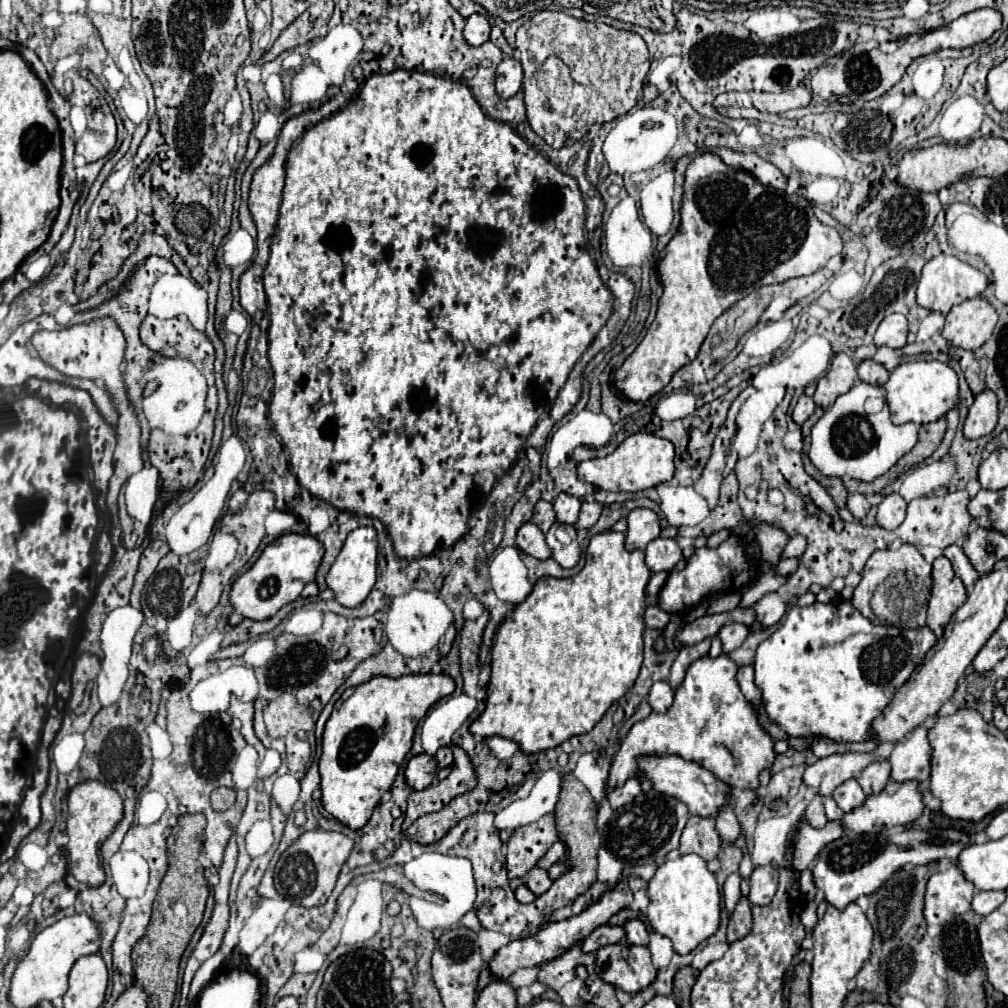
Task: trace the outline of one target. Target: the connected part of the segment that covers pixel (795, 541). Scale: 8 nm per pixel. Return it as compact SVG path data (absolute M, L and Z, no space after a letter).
M795 535L795 537L791 537L791 539L789 539L789 543L785 545L781 559L787 559L787 557L799 557L799 555L803 555L805 547L807 547L807 541L805 541L805 537L801 537L801 535Z

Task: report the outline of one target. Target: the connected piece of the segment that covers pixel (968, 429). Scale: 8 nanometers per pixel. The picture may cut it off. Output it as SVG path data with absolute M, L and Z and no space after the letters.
M985 389L975 397L969 415L963 425L963 435L969 439L981 439L989 435L997 425L997 397L993 391Z

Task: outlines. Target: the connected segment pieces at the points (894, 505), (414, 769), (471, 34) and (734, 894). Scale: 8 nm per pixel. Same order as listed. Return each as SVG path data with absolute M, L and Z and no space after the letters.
M899 493L885 495L877 507L877 525L887 531L897 529L905 519L905 509L907 509L907 503Z
M421 753L421 755L415 755L407 761L407 767L405 767L405 783L415 789L415 791L421 791L425 787L429 787L433 781L435 781L435 775L437 775L437 763L431 755L427 753Z
M471 15L465 19L465 27L463 27L463 37L469 45L483 45L489 39L491 33L491 25L487 23L487 17L483 15Z
M731 873L723 885L723 899L725 899L725 909L727 913L733 913L737 901L741 899L741 891L739 891L739 883L741 883L741 877L739 873Z

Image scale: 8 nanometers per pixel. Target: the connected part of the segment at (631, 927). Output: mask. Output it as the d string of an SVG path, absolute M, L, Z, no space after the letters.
M639 919L627 921L625 931L627 931L625 939L629 945L649 945L649 933L647 933L643 921L639 921Z

